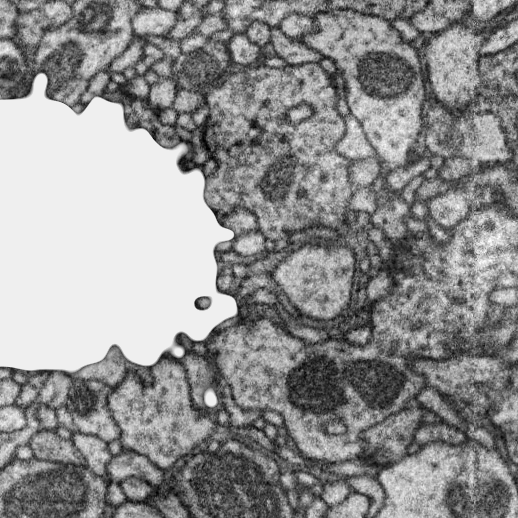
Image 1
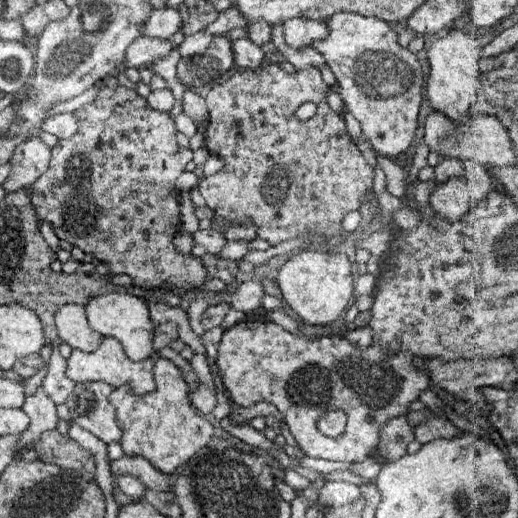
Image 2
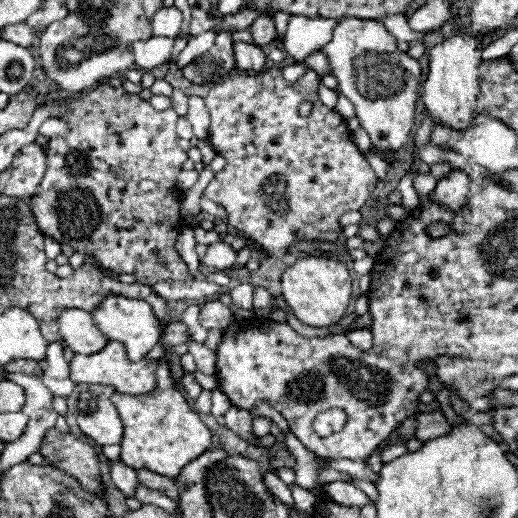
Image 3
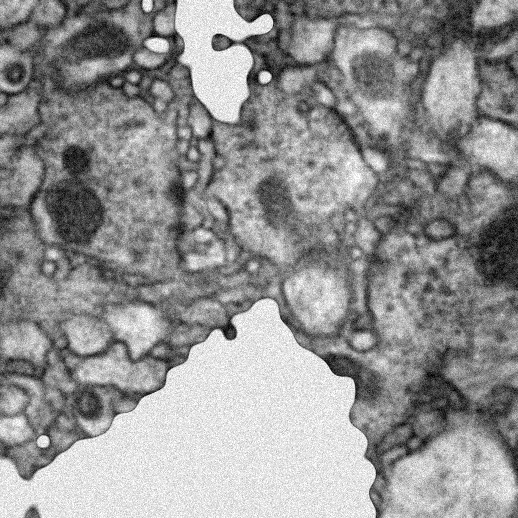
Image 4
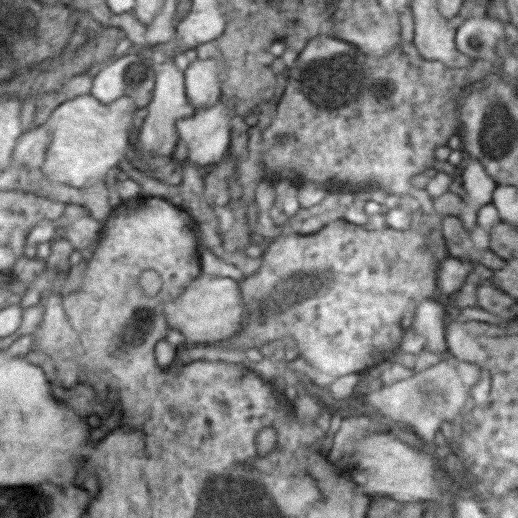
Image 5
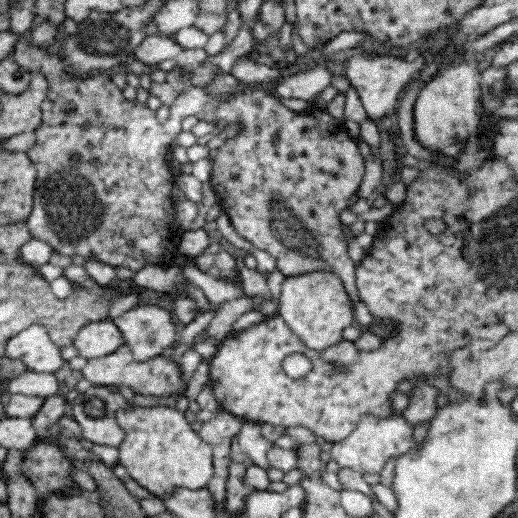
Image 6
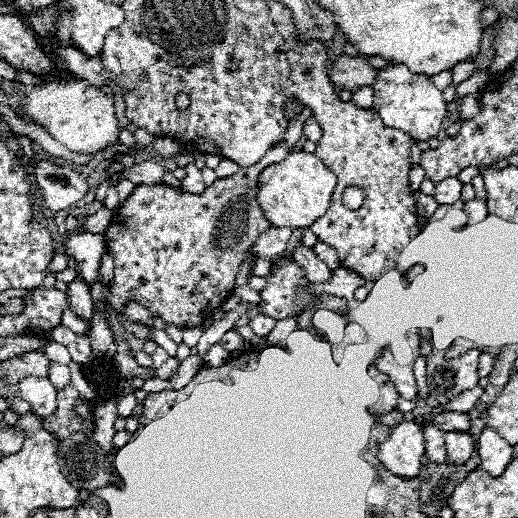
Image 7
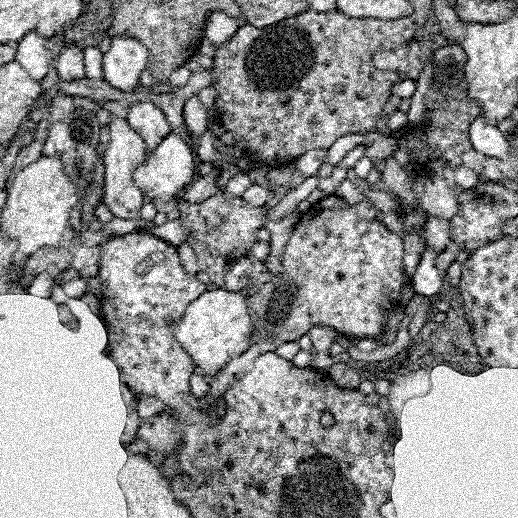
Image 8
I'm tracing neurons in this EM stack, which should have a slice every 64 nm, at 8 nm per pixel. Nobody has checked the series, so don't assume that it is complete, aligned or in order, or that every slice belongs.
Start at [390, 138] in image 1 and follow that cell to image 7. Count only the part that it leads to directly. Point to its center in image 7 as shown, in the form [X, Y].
[62, 188]

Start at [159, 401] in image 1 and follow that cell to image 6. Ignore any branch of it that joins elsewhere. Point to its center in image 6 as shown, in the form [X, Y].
[161, 451]

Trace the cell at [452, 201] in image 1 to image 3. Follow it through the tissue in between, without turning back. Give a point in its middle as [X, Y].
[454, 191]

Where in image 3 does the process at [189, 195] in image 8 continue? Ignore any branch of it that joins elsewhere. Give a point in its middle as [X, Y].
[215, 315]

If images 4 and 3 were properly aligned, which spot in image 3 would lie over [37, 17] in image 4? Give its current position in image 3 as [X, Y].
[37, 17]

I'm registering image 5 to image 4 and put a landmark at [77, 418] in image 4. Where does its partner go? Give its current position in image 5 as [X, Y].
[125, 58]

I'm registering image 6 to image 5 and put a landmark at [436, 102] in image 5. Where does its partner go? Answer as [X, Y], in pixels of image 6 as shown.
[80, 104]

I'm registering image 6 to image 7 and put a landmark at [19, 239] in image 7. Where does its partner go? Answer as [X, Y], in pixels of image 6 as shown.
[338, 31]

